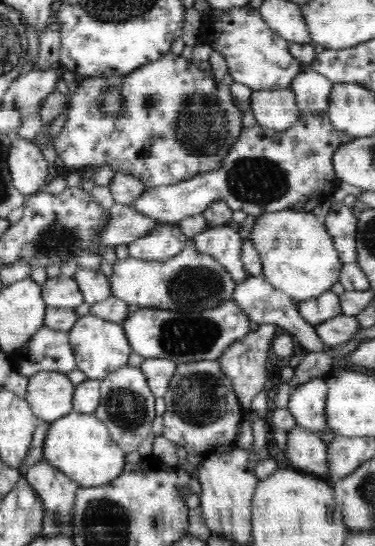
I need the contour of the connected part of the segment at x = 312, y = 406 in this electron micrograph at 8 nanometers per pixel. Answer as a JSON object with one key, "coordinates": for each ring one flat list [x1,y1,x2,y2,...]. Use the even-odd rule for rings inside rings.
{"coordinates":[[319,377,312,378,306,383,298,385,289,397,287,408,296,418,297,425,311,431,316,435,328,433,328,424,326,423,326,400,327,400,327,382]]}

